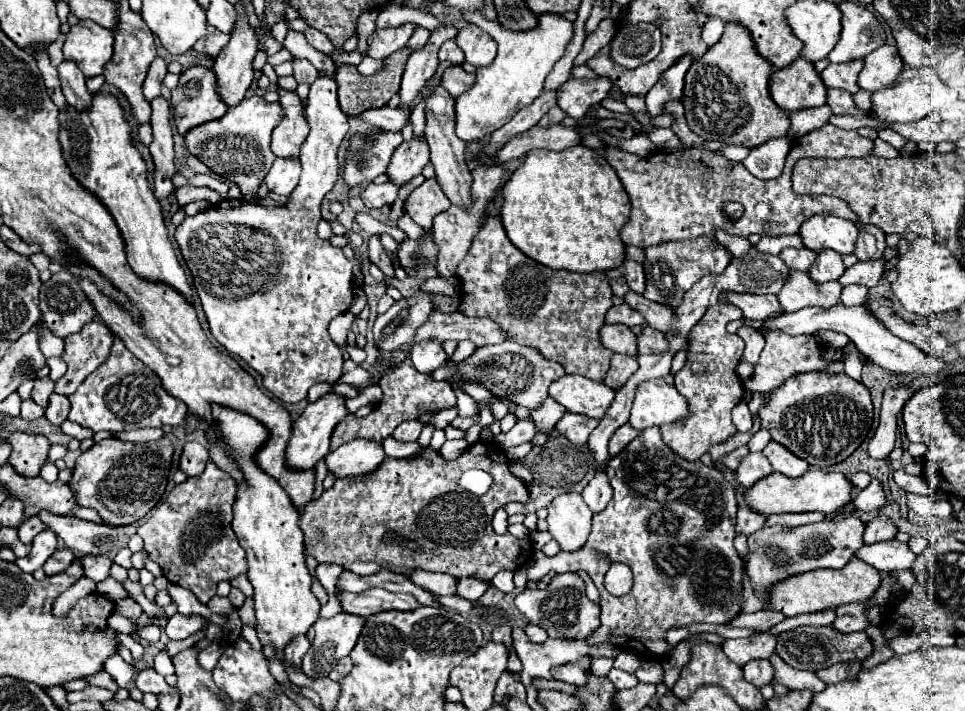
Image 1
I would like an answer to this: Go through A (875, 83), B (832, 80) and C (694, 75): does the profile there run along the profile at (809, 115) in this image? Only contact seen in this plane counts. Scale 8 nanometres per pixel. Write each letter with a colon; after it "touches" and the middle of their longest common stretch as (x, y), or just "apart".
A: apart
B: apart
C: touches (789, 126)

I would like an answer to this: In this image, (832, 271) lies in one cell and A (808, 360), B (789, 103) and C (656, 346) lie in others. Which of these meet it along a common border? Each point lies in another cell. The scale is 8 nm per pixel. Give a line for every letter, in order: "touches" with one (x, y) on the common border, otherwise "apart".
A: apart
B: apart
C: apart

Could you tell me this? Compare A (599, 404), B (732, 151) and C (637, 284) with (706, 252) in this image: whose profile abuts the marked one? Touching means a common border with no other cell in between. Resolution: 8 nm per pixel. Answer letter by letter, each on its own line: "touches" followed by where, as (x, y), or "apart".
A: apart
B: apart
C: touches (645, 277)

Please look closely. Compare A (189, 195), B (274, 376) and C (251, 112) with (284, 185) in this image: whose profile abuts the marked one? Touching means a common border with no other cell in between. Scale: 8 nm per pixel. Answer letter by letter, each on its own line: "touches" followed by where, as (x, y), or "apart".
A: apart
B: touches (298, 179)
C: touches (268, 169)

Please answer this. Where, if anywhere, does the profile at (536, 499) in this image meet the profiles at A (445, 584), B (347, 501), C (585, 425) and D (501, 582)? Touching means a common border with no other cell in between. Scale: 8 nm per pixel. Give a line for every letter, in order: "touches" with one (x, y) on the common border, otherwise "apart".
A: apart
B: touches (524, 486)
C: touches (572, 442)
D: apart

